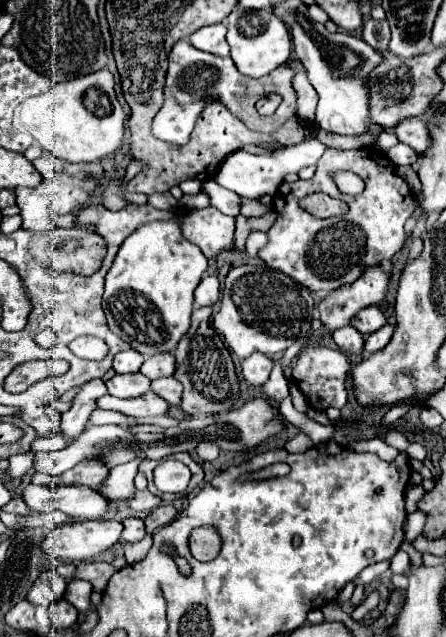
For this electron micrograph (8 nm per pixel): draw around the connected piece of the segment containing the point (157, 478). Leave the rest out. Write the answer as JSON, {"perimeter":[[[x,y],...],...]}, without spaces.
{"perimeter":[[[164,460],[154,468],[154,484],[160,492],[176,492],[188,486],[188,468],[182,462]]]}

